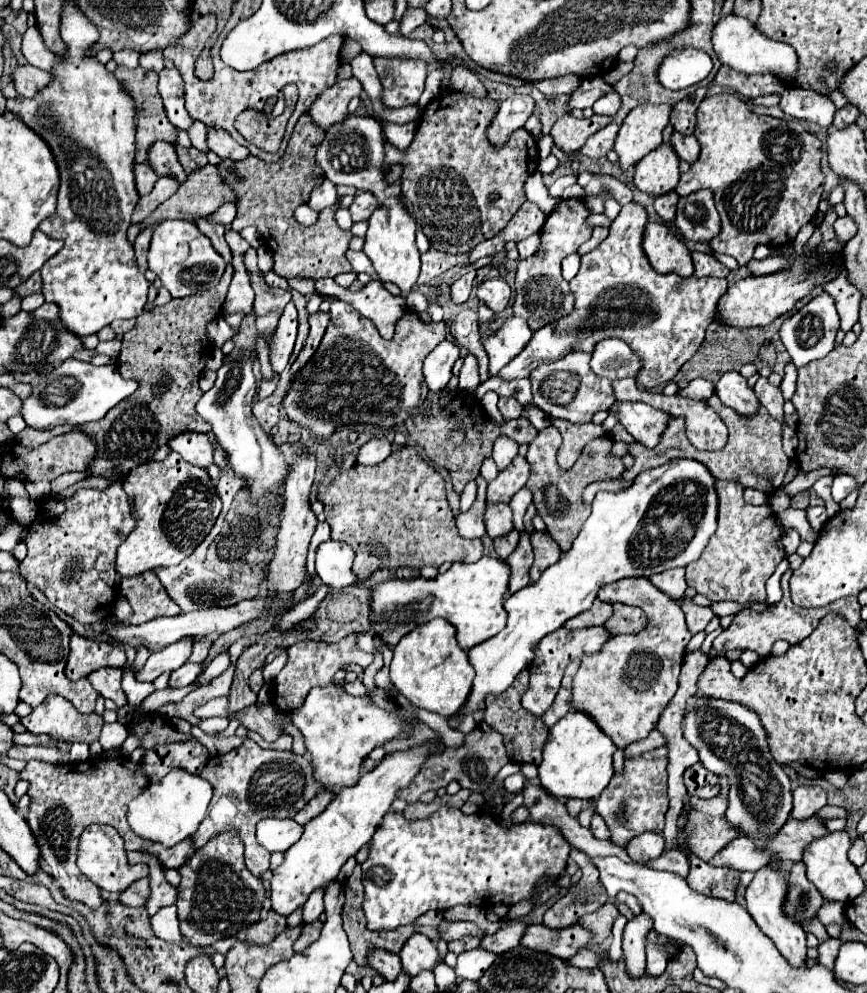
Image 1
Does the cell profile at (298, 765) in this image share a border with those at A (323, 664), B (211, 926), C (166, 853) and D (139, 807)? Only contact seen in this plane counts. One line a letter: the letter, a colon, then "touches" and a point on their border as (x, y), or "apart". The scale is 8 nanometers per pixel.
A: apart
B: touches (243, 849)
C: touches (193, 843)
D: touches (208, 803)

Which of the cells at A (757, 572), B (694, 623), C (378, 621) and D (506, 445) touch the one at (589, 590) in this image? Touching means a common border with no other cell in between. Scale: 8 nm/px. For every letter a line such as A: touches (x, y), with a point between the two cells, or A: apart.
A: touches (715, 528)
B: apart
C: touches (497, 632)
D: apart

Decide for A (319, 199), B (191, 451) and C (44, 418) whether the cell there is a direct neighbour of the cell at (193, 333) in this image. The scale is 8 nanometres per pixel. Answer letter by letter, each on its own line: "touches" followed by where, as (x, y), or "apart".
A: apart
B: touches (187, 431)
C: touches (112, 407)

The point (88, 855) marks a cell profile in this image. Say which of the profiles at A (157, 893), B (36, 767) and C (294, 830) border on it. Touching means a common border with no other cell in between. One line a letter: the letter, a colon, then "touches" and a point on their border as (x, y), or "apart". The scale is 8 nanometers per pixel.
A: touches (139, 861)
B: touches (78, 847)
C: apart

